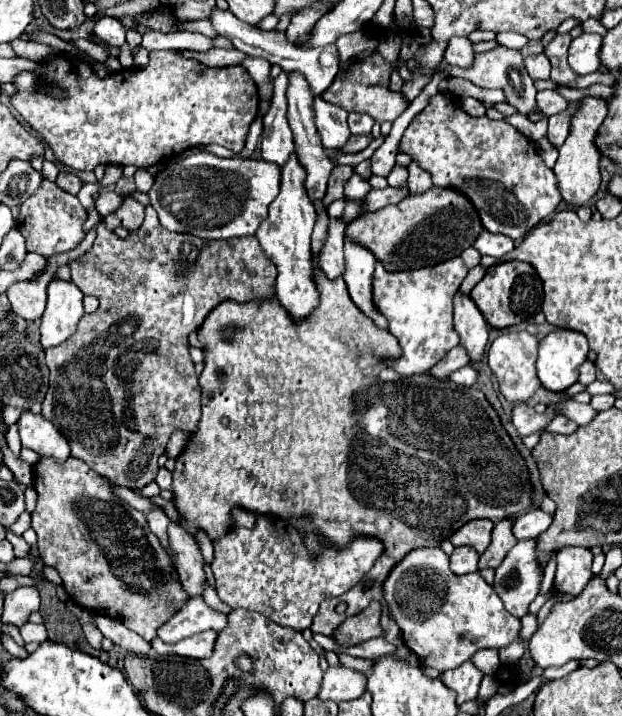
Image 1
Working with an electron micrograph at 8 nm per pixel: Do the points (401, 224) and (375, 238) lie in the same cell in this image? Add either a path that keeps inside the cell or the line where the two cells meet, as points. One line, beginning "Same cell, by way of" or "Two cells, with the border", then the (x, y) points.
Same cell, by way of (385, 237)

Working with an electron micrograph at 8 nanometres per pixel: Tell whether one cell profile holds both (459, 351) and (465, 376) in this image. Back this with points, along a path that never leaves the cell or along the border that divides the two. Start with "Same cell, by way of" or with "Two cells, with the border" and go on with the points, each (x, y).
Two cells, with the border (449, 380), (449, 375), (453, 373), (453, 371), (457, 371), (457, 369), (461, 369), (461, 367), (471, 365)

